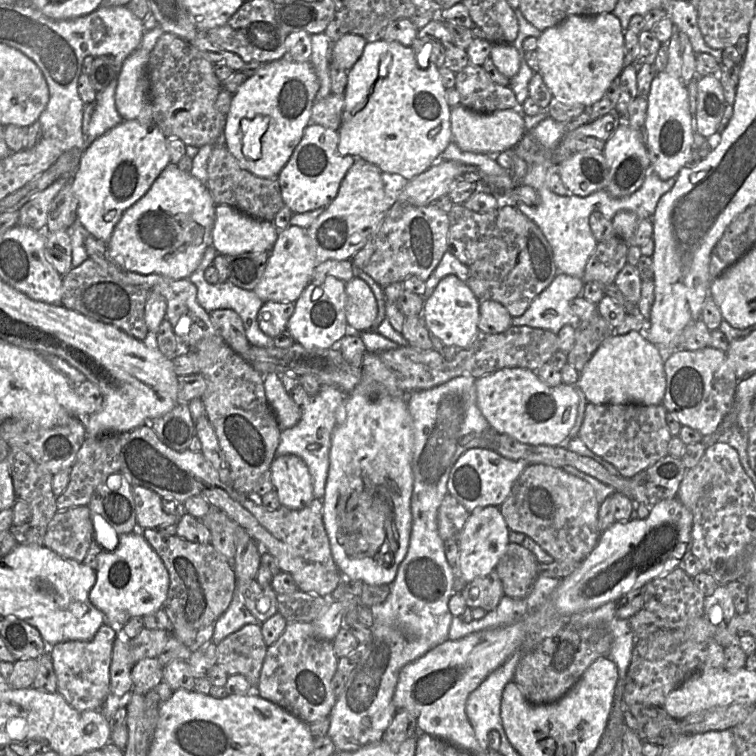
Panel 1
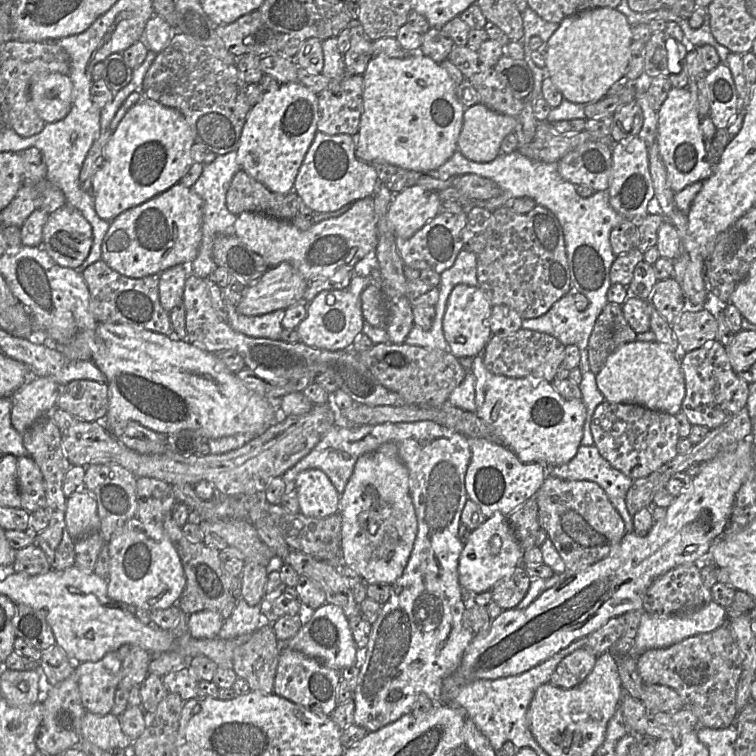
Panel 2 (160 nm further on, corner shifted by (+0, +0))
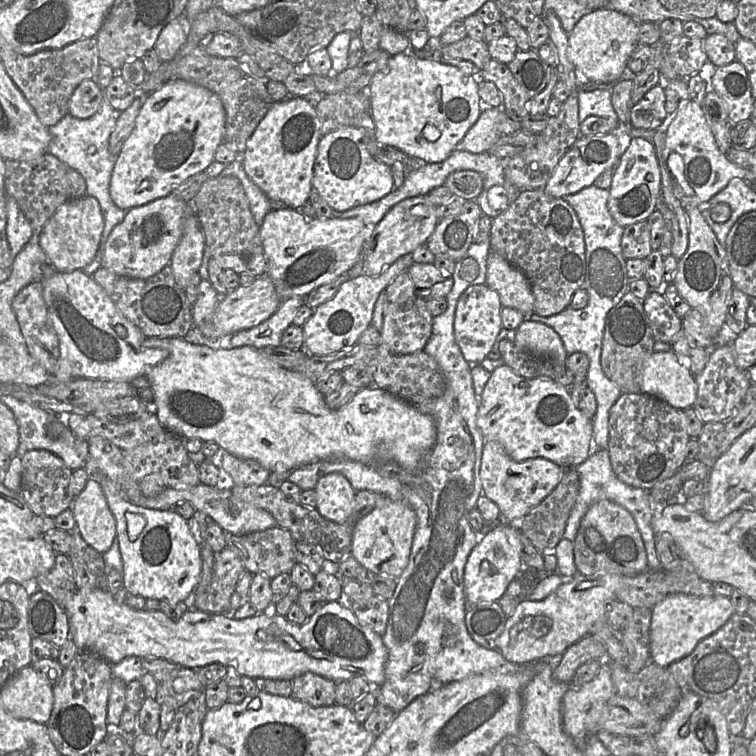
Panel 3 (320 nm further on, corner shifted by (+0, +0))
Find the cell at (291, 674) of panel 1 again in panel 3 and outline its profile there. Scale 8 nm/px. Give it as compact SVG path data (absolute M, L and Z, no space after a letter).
M304 673L291 680L295 700L314 707L328 707L336 704L337 683L321 676Z

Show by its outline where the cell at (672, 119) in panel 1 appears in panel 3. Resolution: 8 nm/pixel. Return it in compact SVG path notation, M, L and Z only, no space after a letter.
M694 100L681 107L669 124L665 134L664 160L668 164L673 193L682 206L683 203L700 205L710 201L734 178L755 183L748 167L731 162L720 149L705 113Z

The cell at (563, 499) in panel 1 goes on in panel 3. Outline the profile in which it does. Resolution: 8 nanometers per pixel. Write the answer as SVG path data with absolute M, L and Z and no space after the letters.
M598 500L588 508L572 543L579 574L602 576L615 573L621 576L635 576L648 570L643 539L632 515L610 500Z

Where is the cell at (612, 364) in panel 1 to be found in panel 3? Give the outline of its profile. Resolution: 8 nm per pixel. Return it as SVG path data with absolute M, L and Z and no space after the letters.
M671 350L654 351L642 367L641 393L655 396L671 406L685 410L697 398L695 376Z

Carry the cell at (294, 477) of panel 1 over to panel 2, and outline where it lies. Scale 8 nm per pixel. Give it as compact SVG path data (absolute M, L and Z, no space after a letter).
M384 444L378 450L360 456L341 494L329 477L319 469L300 472L295 480L294 491L298 498L300 513L307 517L327 518L338 512L341 514L342 564L357 572L363 582L367 585L379 582L392 584L402 575L414 546L418 523L410 493L408 469L400 460L395 444Z

